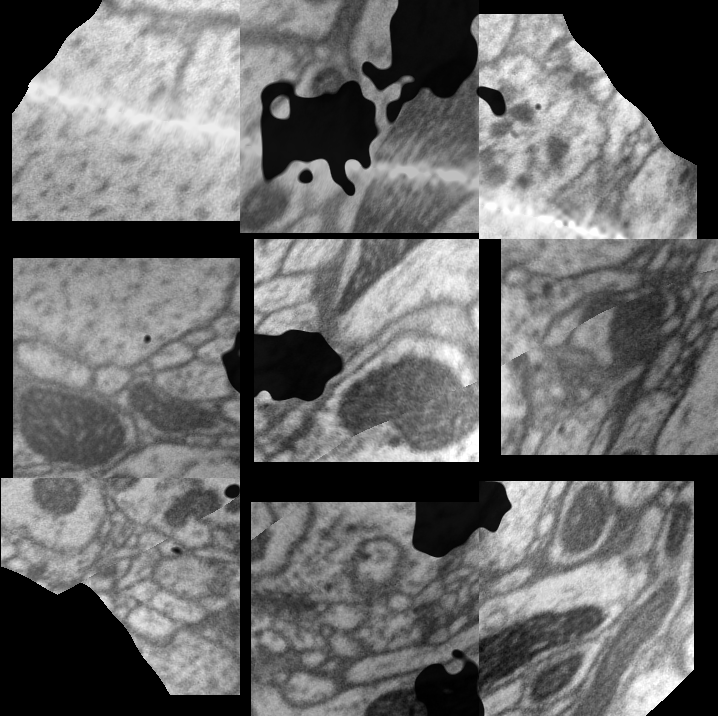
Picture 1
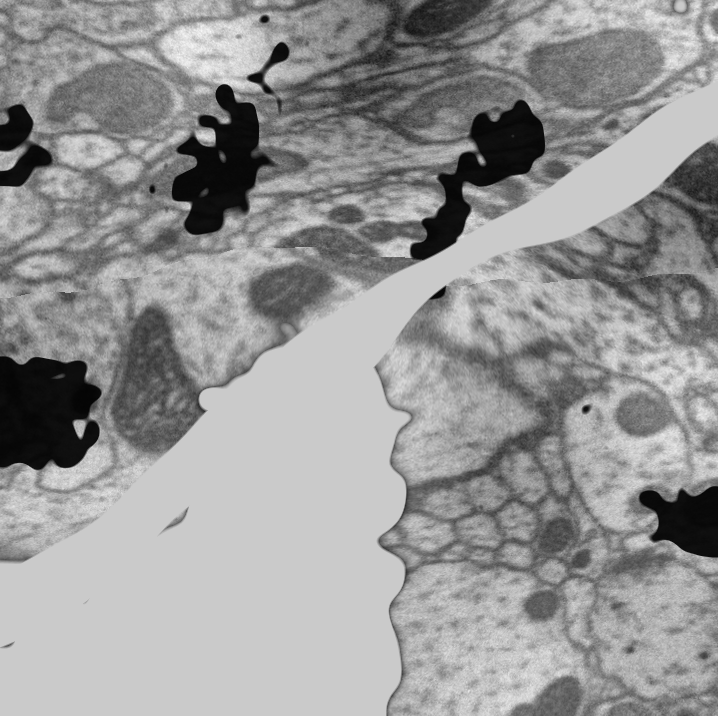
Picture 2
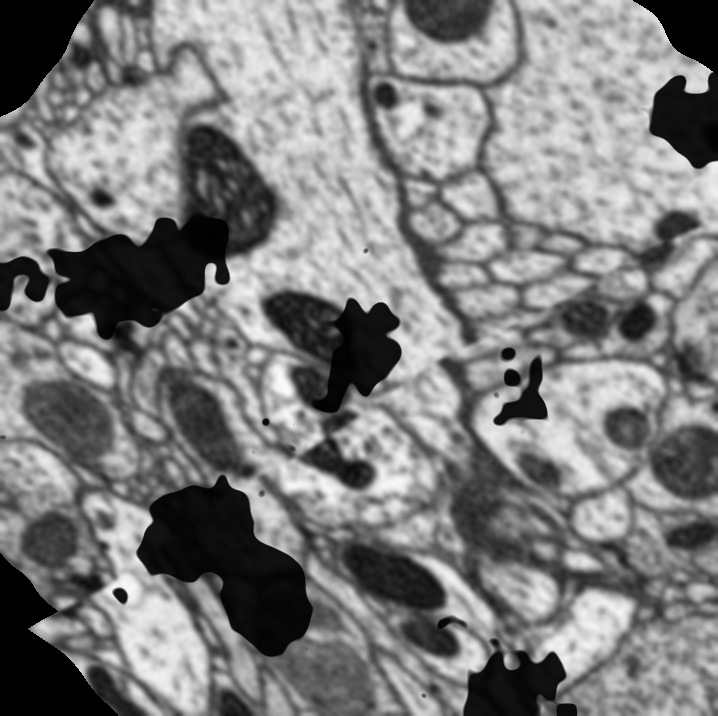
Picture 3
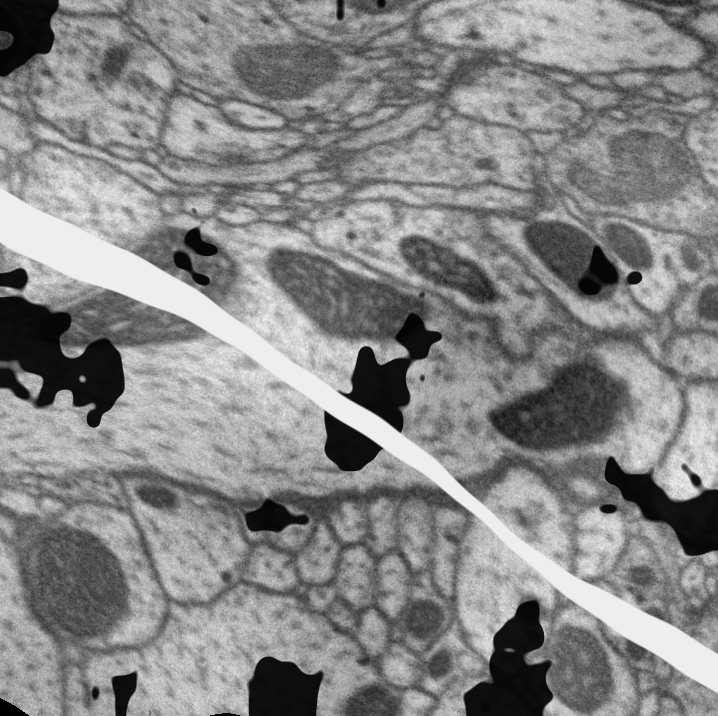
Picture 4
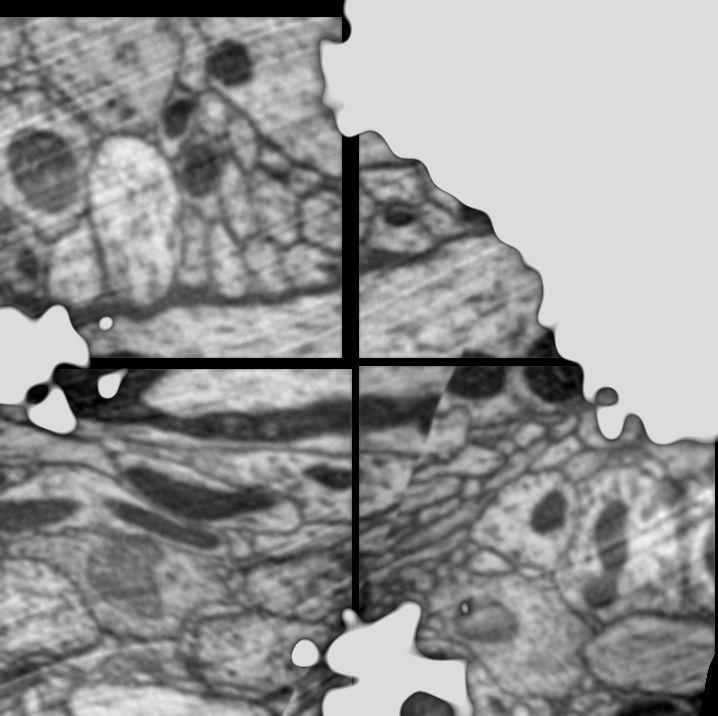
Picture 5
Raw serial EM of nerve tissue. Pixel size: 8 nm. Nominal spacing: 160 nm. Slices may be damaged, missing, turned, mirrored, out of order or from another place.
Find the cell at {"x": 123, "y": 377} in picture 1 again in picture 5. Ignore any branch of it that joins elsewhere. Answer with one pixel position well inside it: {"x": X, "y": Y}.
{"x": 211, "y": 111}

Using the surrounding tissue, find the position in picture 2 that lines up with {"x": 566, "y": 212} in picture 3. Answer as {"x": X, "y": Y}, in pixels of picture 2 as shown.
{"x": 468, "y": 590}

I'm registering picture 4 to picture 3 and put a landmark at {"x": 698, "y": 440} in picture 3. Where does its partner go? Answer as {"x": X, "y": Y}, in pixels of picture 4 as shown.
{"x": 565, "y": 673}

